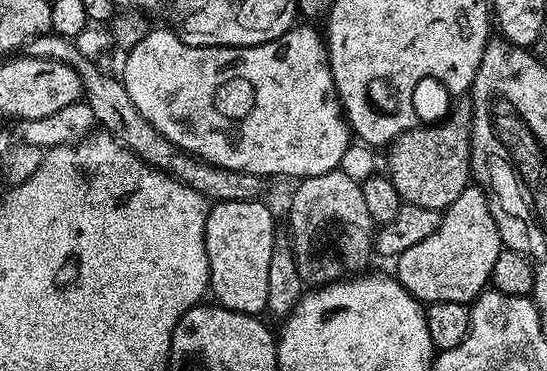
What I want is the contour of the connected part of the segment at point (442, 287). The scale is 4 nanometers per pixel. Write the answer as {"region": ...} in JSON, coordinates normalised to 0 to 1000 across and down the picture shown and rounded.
{"region":[[[861,501],[848,512],[848,523],[841,523],[841,534],[834,534],[834,544],[826,544],[812,563],[808,596],[797,609],[797,620],[790,620],[790,631],[782,631],[782,642],[775,642],[775,652],[746,663],[746,674],[739,674],[724,693],[724,752],[735,763],[739,782],[746,782],[746,792],[753,792],[773,822],[784,825],[797,814],[841,814],[857,822],[872,809],[879,787],[890,784],[899,717],[907,717],[907,695],[914,695],[920,666],[888,509]]]}

